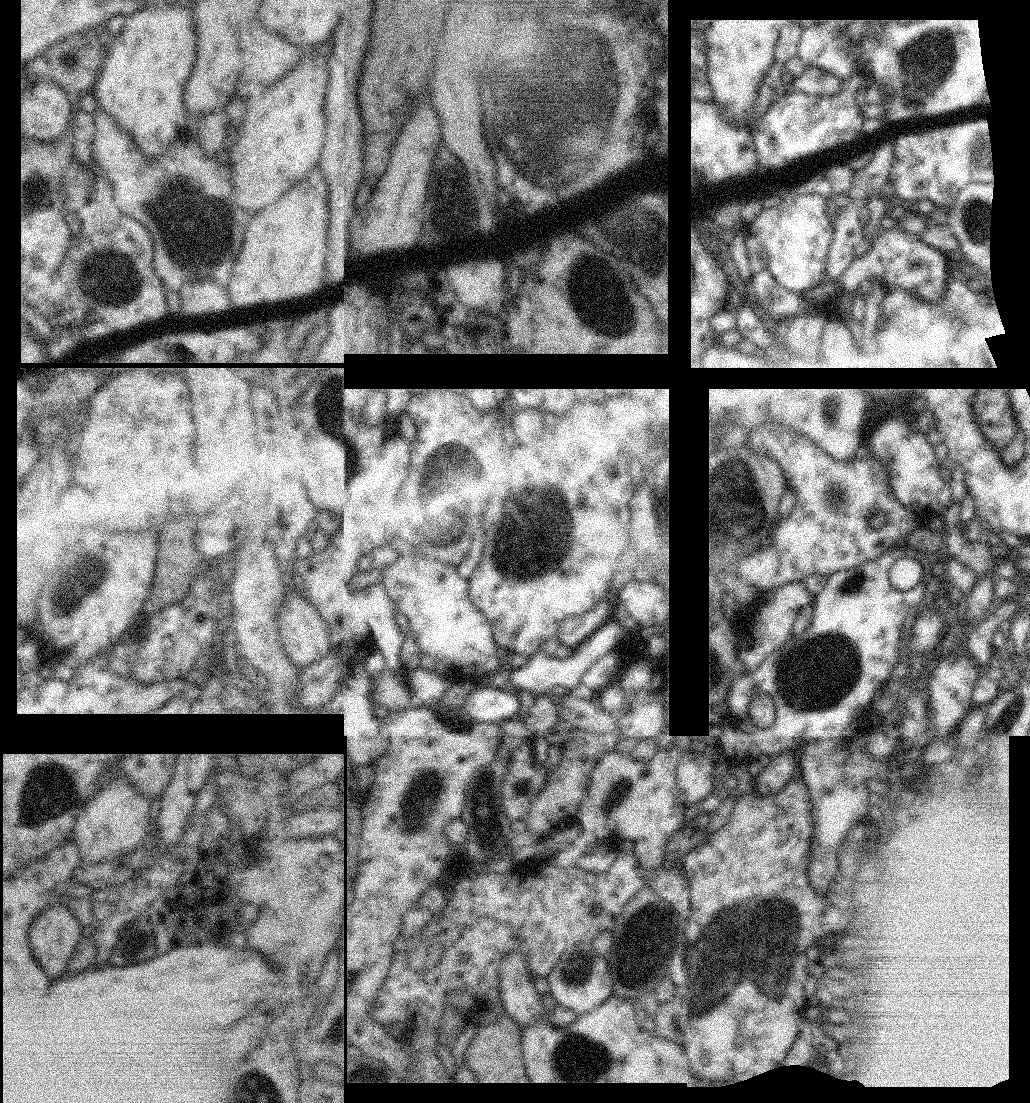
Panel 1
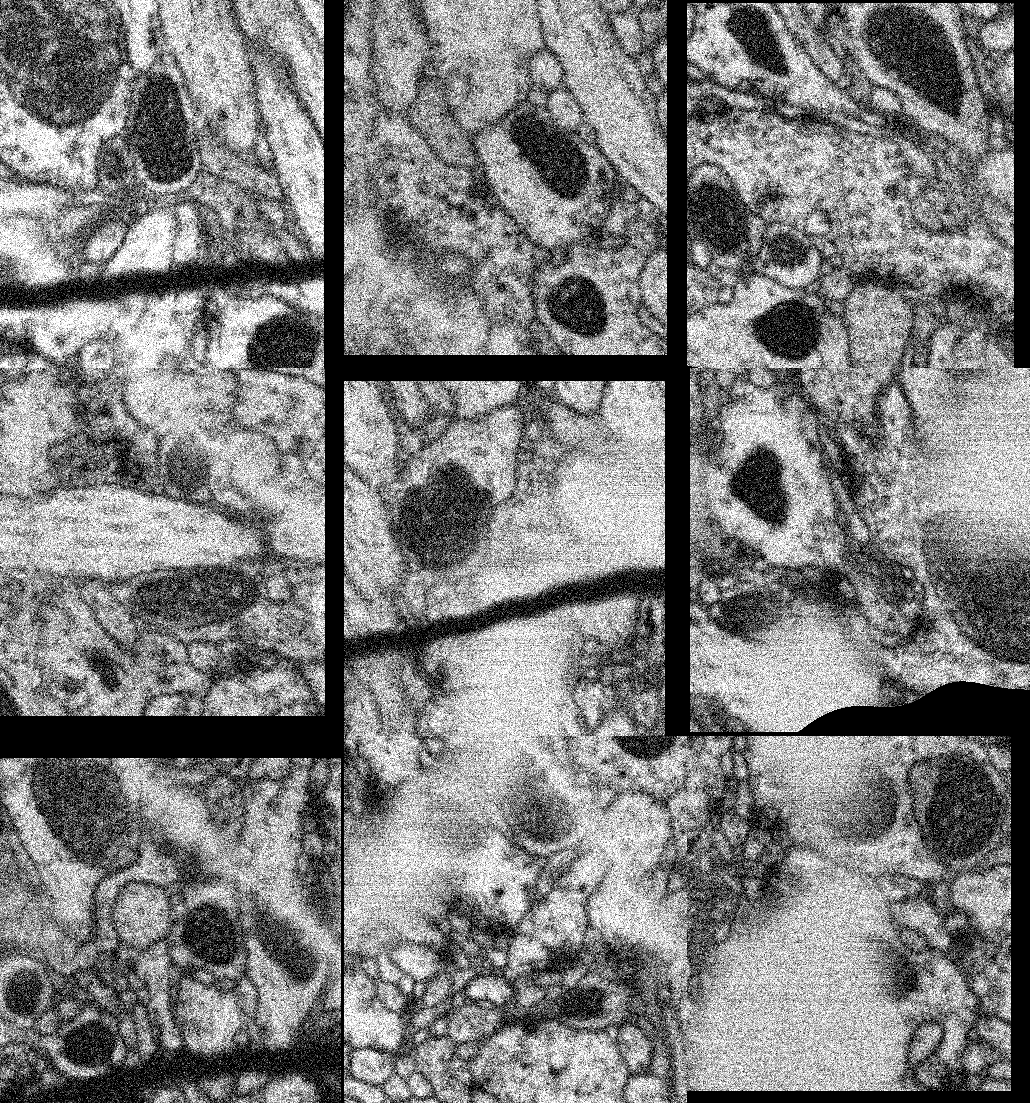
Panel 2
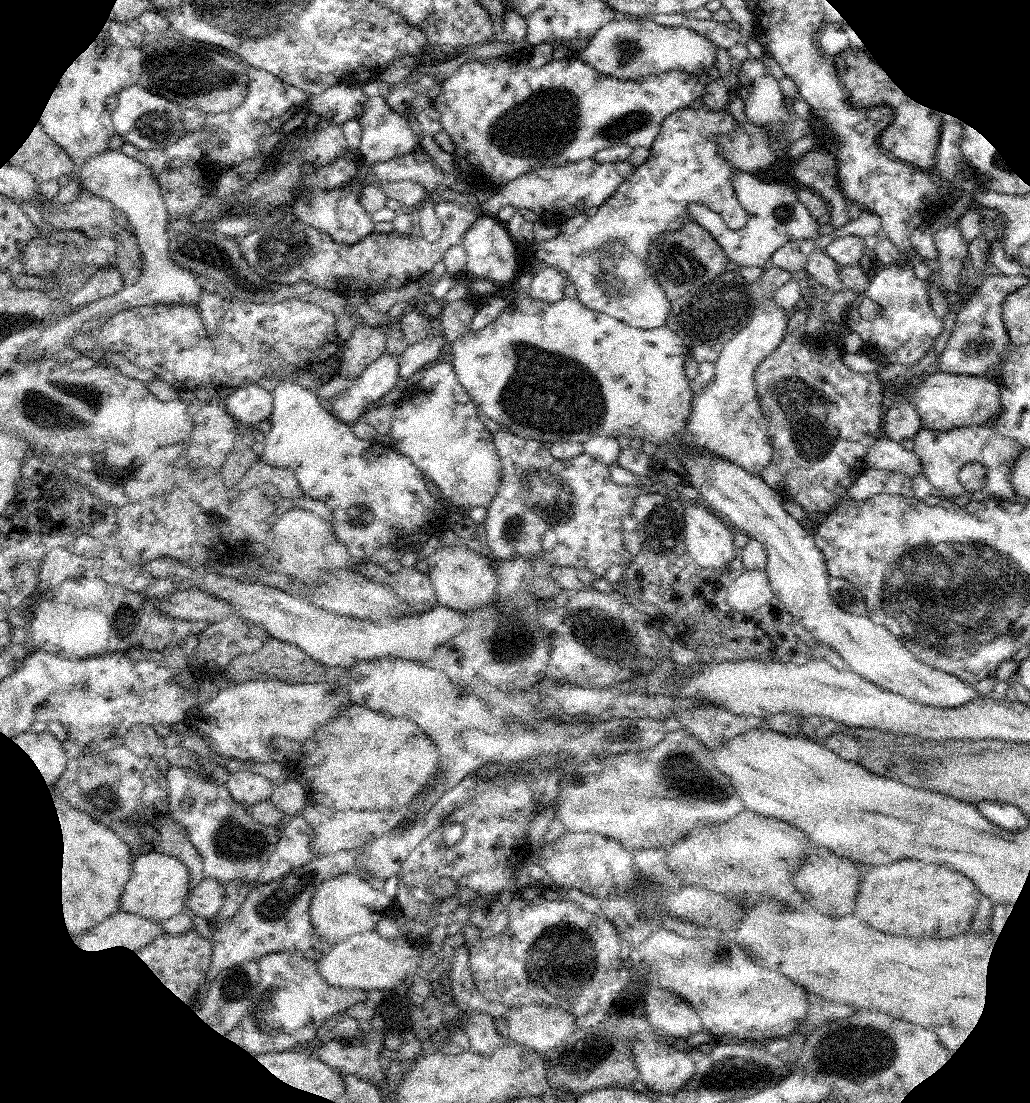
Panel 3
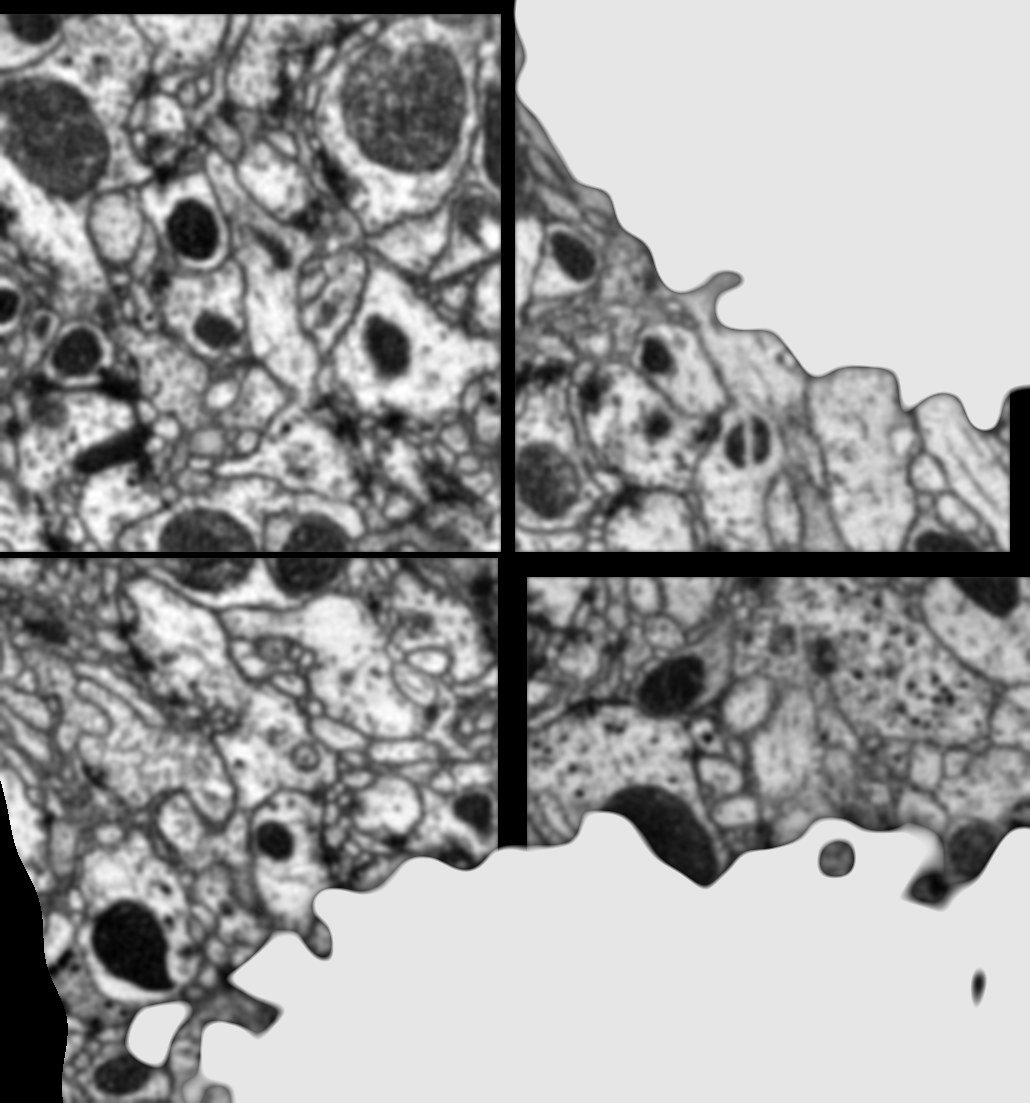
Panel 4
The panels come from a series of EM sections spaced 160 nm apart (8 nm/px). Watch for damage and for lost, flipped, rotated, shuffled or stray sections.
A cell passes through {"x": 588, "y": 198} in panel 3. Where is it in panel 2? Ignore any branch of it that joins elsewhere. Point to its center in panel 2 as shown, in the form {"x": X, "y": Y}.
{"x": 918, "y": 914}

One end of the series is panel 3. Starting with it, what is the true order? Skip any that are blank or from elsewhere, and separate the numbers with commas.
3, 1, 2, 4

